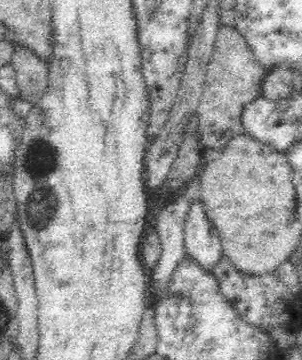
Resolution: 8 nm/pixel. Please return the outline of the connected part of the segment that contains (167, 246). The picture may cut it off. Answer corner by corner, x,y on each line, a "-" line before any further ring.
173,198
172,201
157,215
156,232
160,239
160,255
156,259
156,263
151,267
150,275
146,276
146,305
150,308
155,307
163,302
167,297
170,297
170,286
173,282
174,274
178,270
178,265
181,264
182,259
188,255
185,246
185,225
189,215
189,204
187,200
182,198

